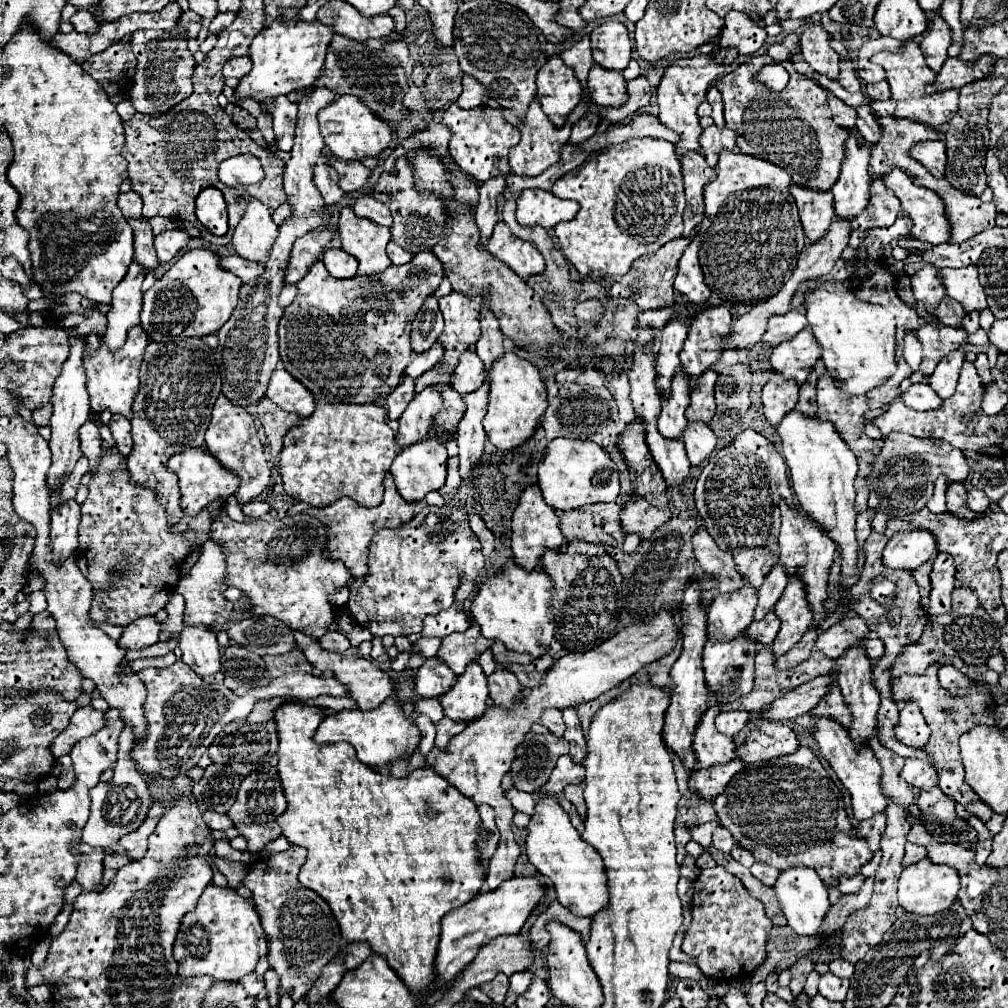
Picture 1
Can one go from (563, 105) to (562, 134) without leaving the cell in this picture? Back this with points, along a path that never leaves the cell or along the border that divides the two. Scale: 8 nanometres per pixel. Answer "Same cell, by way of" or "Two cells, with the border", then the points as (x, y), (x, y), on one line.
Two cells, with the border (537, 98), (543, 113), (558, 128), (566, 125), (571, 113), (583, 100)

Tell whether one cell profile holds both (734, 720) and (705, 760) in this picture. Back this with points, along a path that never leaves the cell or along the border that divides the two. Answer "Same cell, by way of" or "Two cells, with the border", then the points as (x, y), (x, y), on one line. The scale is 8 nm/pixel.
Two cells, with the border (720, 712), (719, 715), (717, 715), (717, 718), (715, 719), (717, 729), (729, 733), (730, 736), (734, 736)

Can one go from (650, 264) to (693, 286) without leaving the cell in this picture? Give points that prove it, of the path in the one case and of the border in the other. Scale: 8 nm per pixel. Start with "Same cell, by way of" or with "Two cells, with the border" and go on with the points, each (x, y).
Two cells, with the border (675, 293), (674, 280), (678, 273), (679, 261), (681, 260), (681, 257), (683, 256), (683, 253), (685, 252), (685, 249), (687, 247)

